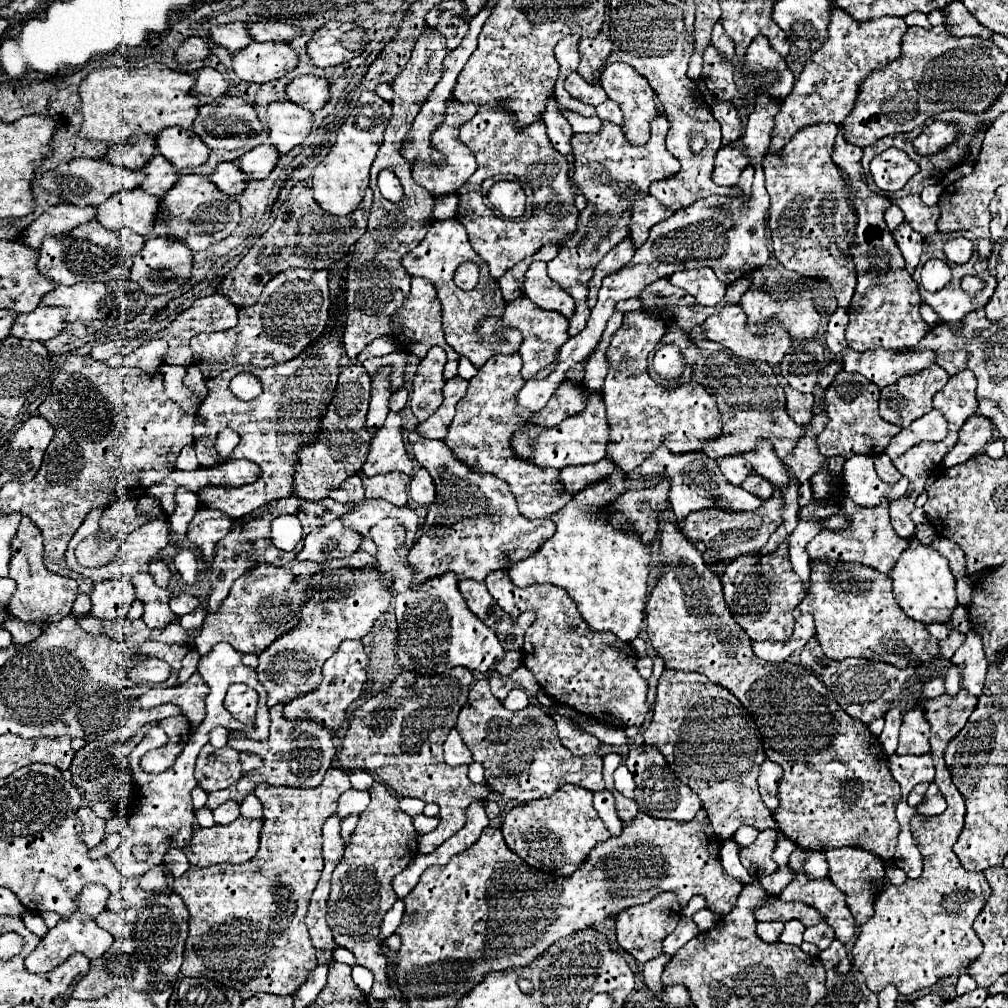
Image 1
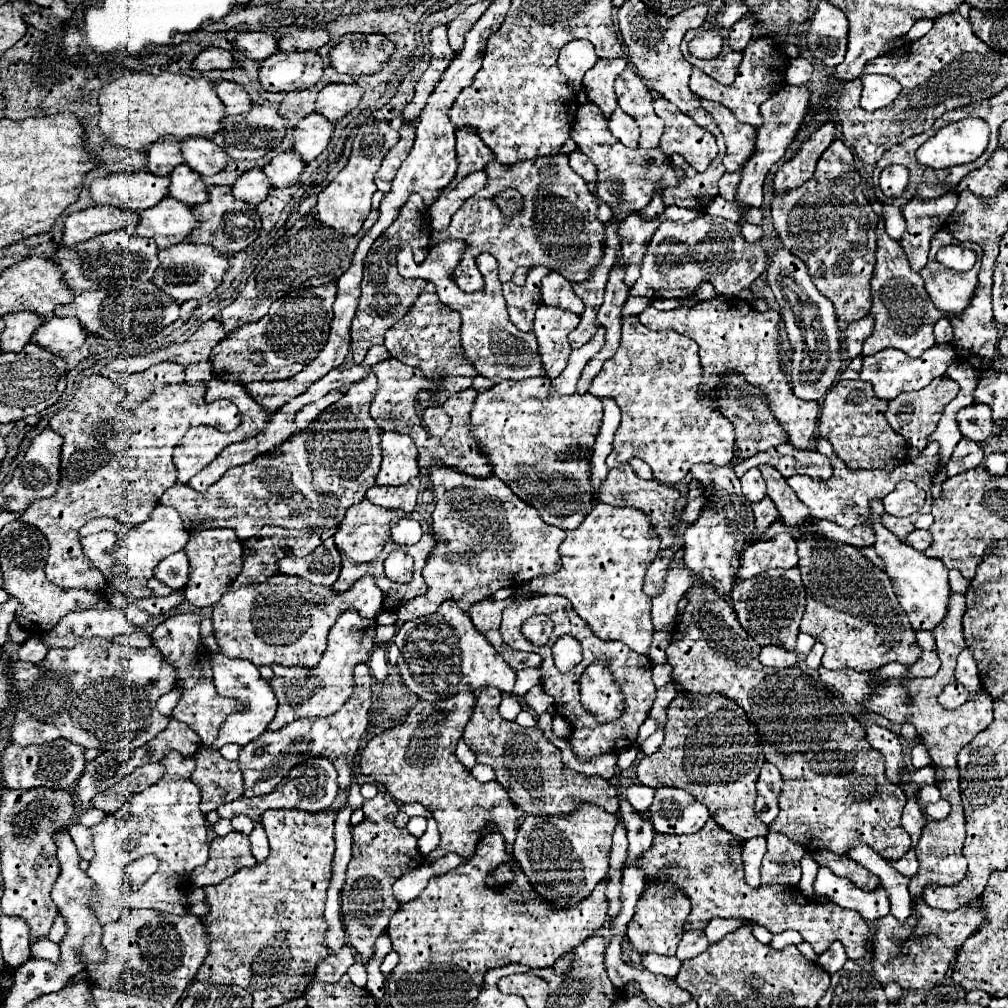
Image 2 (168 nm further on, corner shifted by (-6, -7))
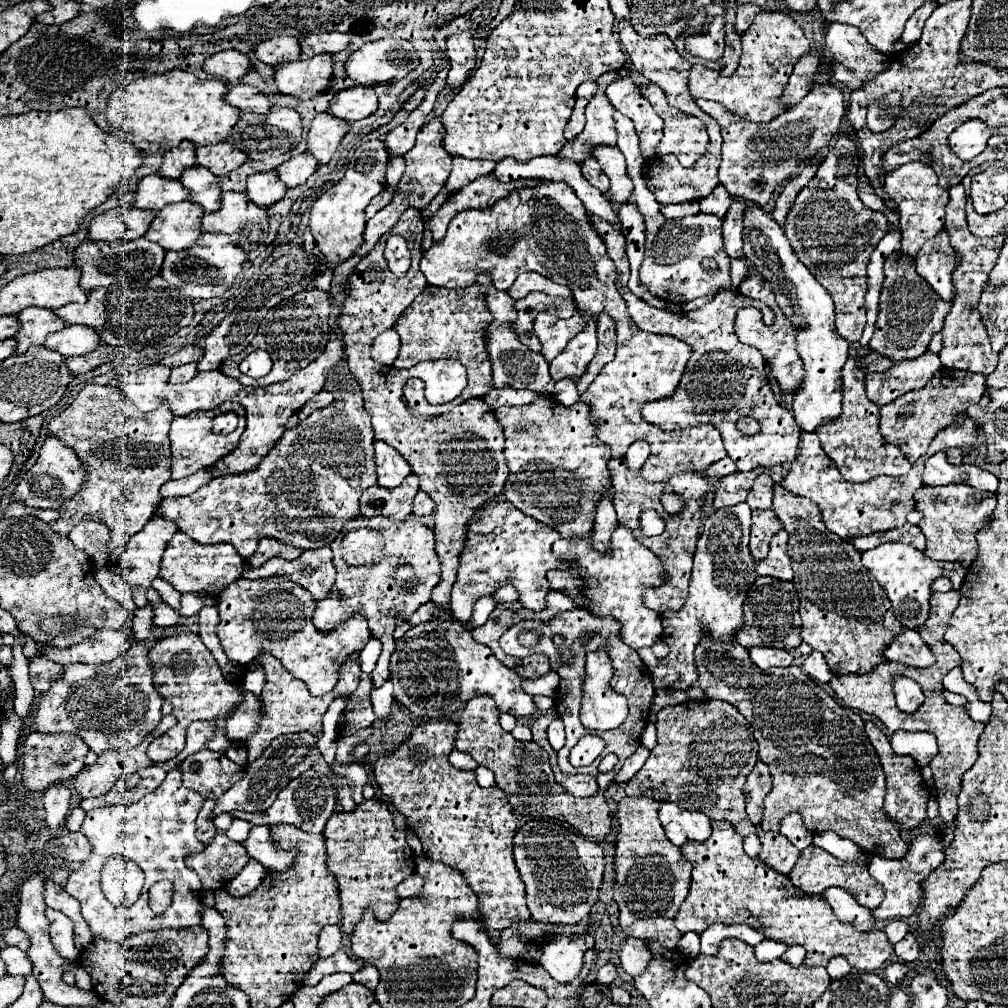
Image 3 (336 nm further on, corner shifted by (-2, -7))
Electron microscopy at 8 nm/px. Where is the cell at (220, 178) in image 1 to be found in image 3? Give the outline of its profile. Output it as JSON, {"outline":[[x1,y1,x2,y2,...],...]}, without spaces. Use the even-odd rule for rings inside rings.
{"outline":[[266,171,266,173,256,173,256,175,248,177,246,195,258,207,268,207,268,205,284,199,286,189,288,187,280,181,276,171]]}

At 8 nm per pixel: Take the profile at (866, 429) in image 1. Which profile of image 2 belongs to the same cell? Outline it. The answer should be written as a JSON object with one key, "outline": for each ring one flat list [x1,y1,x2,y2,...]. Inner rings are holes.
{"outline":[[838,381,822,403,818,433,832,443,834,453,850,469,894,469,906,461,908,443,888,427,884,419,886,407,886,401,874,397,868,381]]}

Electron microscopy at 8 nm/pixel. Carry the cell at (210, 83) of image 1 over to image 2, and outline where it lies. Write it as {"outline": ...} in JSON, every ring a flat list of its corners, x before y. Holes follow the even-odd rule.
{"outline":[[216,81,214,83,216,95,220,97,220,101,226,107,226,115,236,115,236,113,246,113,252,107,250,95,238,85,238,83,230,83,230,81]]}

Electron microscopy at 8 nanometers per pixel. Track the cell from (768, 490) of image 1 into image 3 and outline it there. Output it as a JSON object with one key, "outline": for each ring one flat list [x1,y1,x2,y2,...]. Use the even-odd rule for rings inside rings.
{"outline":[[752,511,752,533,750,533,750,553,754,561,762,561,768,555,772,537,782,529,776,513,768,511]]}

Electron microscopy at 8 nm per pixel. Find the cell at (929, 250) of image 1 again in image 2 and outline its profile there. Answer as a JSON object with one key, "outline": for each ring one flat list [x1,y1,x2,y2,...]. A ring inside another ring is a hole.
{"outline":[[940,229,932,239,928,263,920,275,924,279,926,291,932,299,932,303,936,305,936,309,940,309,952,317,952,315,960,315,960,311,964,311,964,307,968,307,968,303,972,301,972,293,976,291,976,283,978,283,982,247,974,243,972,249,976,251,978,261,972,271,960,273,960,271,944,267,942,263,936,261,938,249,944,245,950,245,950,243,954,243,954,237,946,229]]}

